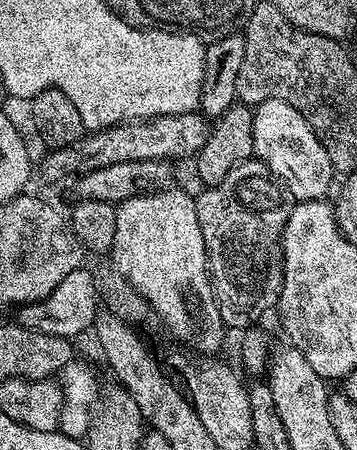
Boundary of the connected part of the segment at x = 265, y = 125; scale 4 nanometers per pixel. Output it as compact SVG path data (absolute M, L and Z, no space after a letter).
M267 99L264 103L255 104L252 120L255 158L262 160L271 169L293 200L305 203L324 199L327 191L333 190L334 172L330 157L306 117L302 117L294 105L281 99Z

